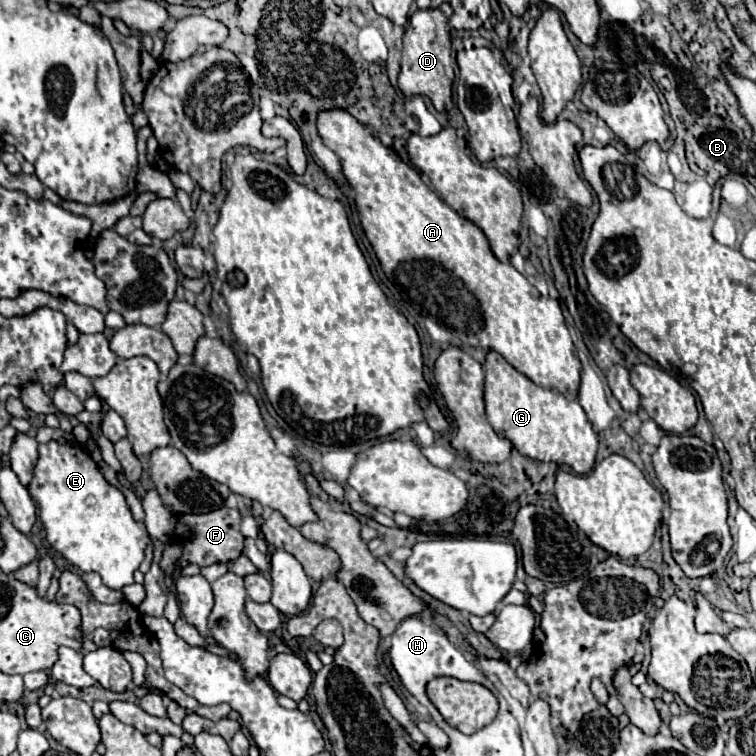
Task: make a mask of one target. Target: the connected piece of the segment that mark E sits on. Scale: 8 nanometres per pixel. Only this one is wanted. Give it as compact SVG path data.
M50 440L40 444L38 454L28 490L40 508L50 546L82 572L98 572L108 588L134 584L134 572L144 560L150 536L144 522L134 520L122 490L104 480L96 462L78 444Z

